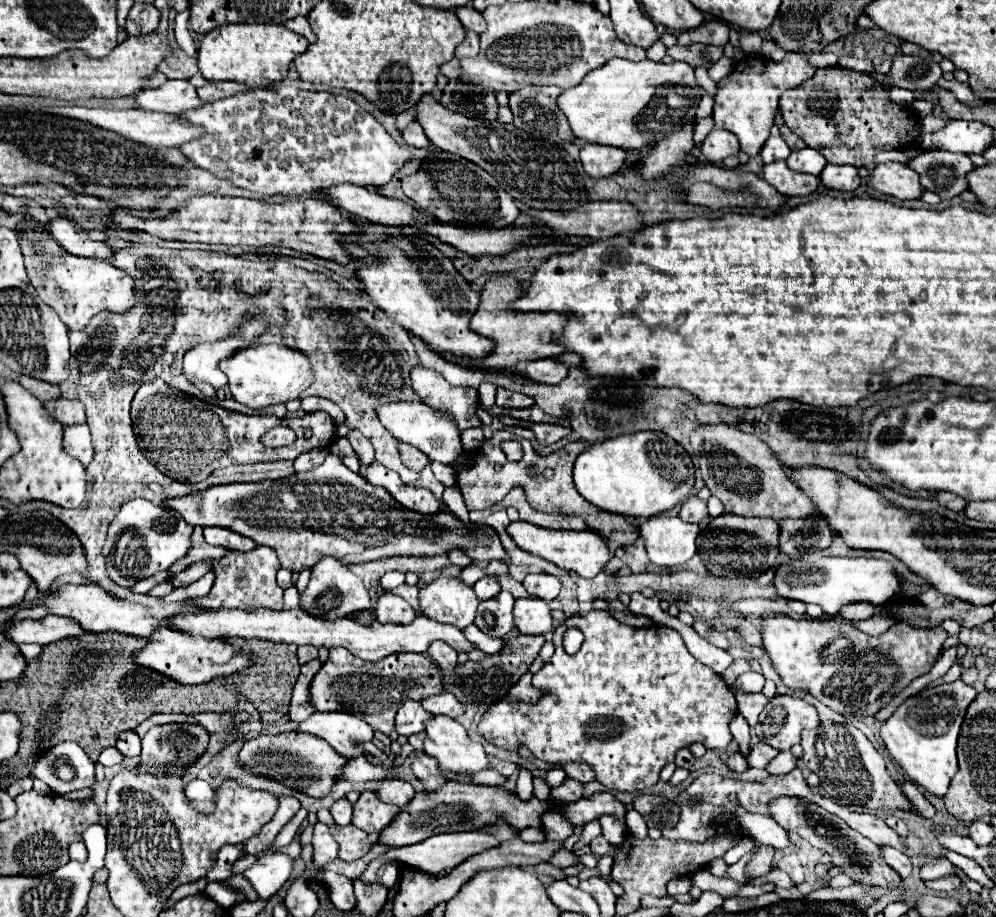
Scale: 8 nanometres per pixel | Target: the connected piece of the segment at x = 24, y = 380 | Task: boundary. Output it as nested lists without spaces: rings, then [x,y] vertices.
[[[20,376],[20,384],[22,384],[28,392],[32,392],[40,402],[60,398],[60,390],[58,390],[56,384],[42,382],[42,380],[36,380],[36,378],[32,378],[32,376]]]

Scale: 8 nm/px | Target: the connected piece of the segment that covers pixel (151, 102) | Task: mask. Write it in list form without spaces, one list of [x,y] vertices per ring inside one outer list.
[[[168,80],[162,88],[142,90],[142,94],[136,94],[134,100],[144,110],[160,110],[168,114],[182,114],[206,104],[188,80]]]

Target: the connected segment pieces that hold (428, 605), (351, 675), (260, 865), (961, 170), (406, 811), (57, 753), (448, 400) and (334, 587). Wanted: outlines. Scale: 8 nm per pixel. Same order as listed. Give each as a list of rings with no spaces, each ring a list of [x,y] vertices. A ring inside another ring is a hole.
[[[440,576],[420,588],[420,610],[424,616],[436,622],[448,622],[456,628],[466,628],[474,622],[476,598],[472,586],[464,584],[460,578]]]
[[[330,648],[328,662],[320,668],[316,678],[312,680],[312,706],[316,706],[318,712],[348,710],[352,714],[360,714],[360,718],[364,718],[374,730],[390,734],[390,730],[394,728],[394,716],[398,710],[398,702],[404,702],[404,700],[420,702],[424,696],[428,694],[434,696],[434,694],[440,694],[442,690],[444,688],[442,688],[438,666],[434,666],[428,654],[392,654],[372,664],[372,662],[362,662],[354,658],[344,648]],[[370,690],[386,690],[390,692],[386,696],[394,696],[396,702],[368,700]]]
[[[266,852],[256,860],[256,864],[242,872],[242,876],[252,884],[256,892],[256,900],[270,900],[274,892],[282,888],[282,884],[290,878],[294,860],[288,854]]]
[[[944,150],[920,152],[908,166],[918,172],[920,184],[926,190],[936,192],[942,200],[956,198],[966,192],[966,176],[976,168],[966,154],[952,154]]]
[[[446,782],[438,790],[424,790],[416,792],[416,796],[400,808],[400,816],[396,816],[378,838],[378,844],[398,848],[398,846],[410,846],[418,844],[434,834],[444,832],[462,832],[462,830],[480,830],[494,822],[494,818],[504,818],[510,826],[524,830],[528,826],[540,828],[540,814],[548,810],[548,802],[540,802],[538,798],[532,798],[528,802],[522,802],[516,794],[508,794],[500,786],[478,786],[478,784],[460,784],[460,782]]]
[[[62,742],[48,750],[48,754],[36,762],[32,776],[44,780],[56,794],[90,788],[96,782],[94,764],[76,742]]]
[[[416,366],[410,374],[414,392],[422,398],[424,404],[450,412],[456,418],[458,430],[468,430],[474,426],[482,426],[476,410],[480,406],[478,392],[474,388],[458,388],[444,380],[436,370]]]
[[[324,556],[312,568],[310,584],[308,584],[306,592],[300,596],[300,608],[308,610],[310,614],[316,614],[318,618],[332,620],[332,618],[344,618],[352,612],[370,610],[372,598],[356,574],[352,574],[340,560],[336,560],[332,556]]]

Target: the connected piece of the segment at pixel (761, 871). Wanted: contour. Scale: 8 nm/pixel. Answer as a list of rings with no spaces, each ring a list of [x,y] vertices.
[[[754,842],[754,844],[756,844],[756,852],[750,858],[750,862],[746,864],[746,878],[748,880],[765,876],[773,870],[774,848],[772,846],[764,846],[760,842]]]

